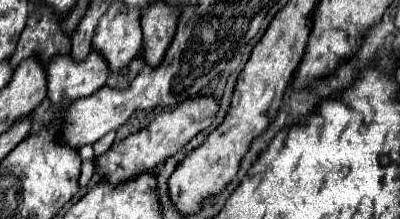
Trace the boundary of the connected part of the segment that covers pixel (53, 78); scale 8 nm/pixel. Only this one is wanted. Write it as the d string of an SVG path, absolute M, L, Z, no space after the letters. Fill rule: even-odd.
M91 50L89 56L81 62L75 62L71 54L49 58L47 62L49 100L55 106L59 106L61 102L91 96L95 90L105 86L107 76L109 66L97 50Z

